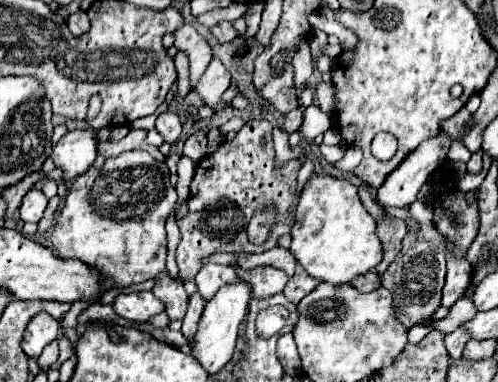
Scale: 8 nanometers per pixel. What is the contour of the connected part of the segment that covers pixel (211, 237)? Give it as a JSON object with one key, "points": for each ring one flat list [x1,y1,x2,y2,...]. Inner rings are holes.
{"points":[[250,120,238,134,236,140,224,140,218,150,212,156,204,156,204,160,198,162,196,166,196,174,194,180,190,184,190,198,188,198,188,212,184,218,178,220,180,226,180,244,176,248,176,262,178,262,178,278,184,280,192,280,198,270,202,268,202,260,218,254,218,252,236,252,236,254,260,254,266,252,270,248,276,246,278,238,286,232,290,232,292,222,286,222,288,216,288,208,294,202,294,194,296,194,296,178,298,178,298,170,300,170,300,162,298,160,290,160,280,168,274,168,274,164,270,160,274,160,274,146,272,146,272,124,268,120],[266,206,274,206,276,210,276,218,274,218,274,226,270,228,270,234,266,238,264,244,254,246,248,242,246,238,246,230,242,228,242,220,250,218,244,216,254,214]]}

